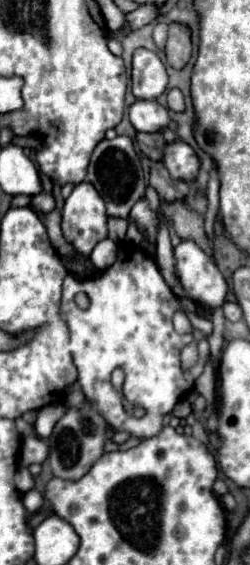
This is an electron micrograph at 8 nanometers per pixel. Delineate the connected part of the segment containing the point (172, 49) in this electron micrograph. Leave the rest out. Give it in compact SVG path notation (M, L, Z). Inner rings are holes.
M171 24L169 26L169 38L167 38L167 62L173 68L183 68L189 58L191 58L191 38L189 38L189 30L181 24Z

